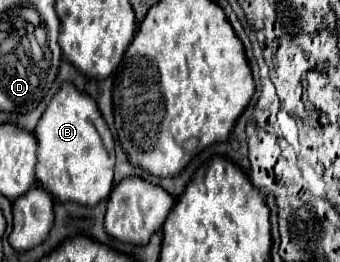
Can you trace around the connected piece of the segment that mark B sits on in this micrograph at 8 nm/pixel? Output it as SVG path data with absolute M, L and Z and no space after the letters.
M63 83L41 115L33 135L39 143L37 183L47 193L59 201L73 201L87 207L95 207L109 197L115 167L113 135L89 95L81 93L73 83Z

